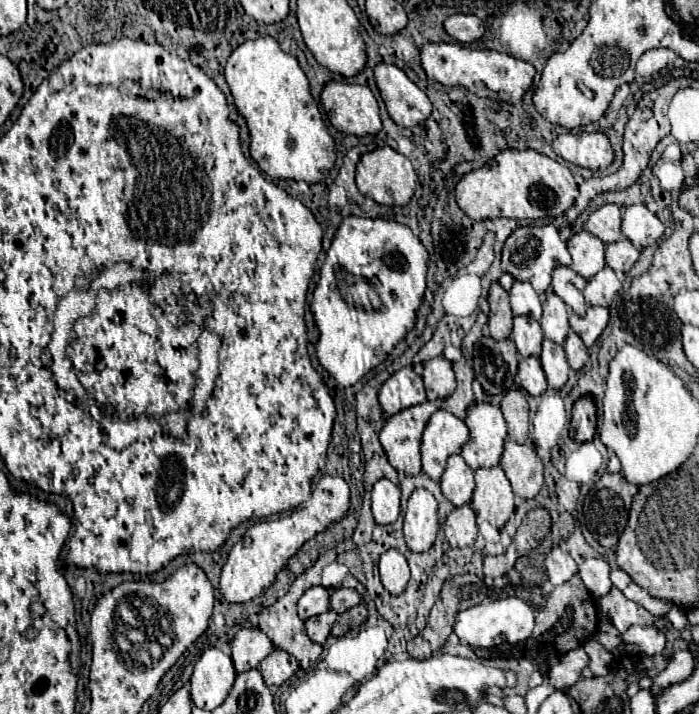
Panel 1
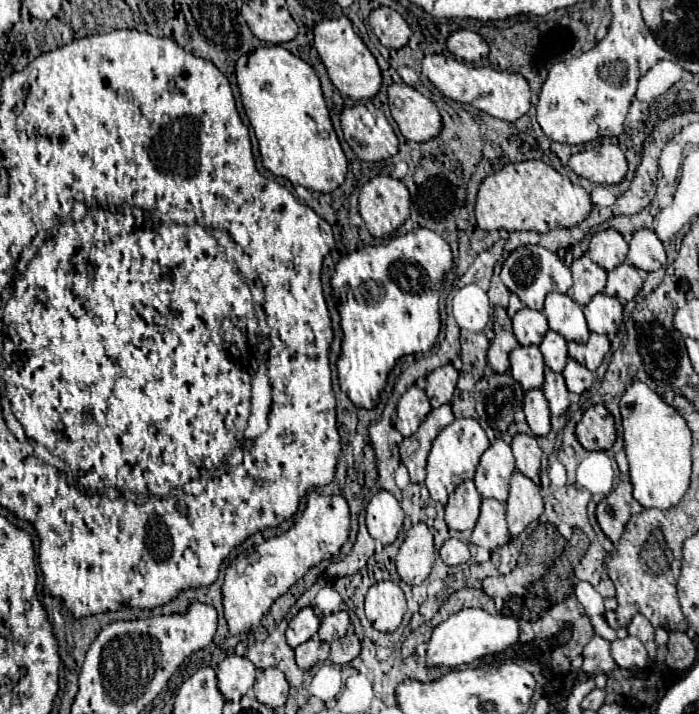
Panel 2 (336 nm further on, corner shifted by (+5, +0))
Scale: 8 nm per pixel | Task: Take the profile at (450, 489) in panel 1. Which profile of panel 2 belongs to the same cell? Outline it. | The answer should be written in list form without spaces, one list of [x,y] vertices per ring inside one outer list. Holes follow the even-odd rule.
[[[463,481],[451,495],[445,505],[445,523],[453,531],[471,531],[477,523],[481,507],[481,495],[475,489],[473,481]]]

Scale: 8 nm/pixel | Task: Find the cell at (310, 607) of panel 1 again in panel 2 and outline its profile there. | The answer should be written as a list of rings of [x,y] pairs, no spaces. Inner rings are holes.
[[[311,607],[301,609],[301,611],[291,619],[291,623],[289,623],[289,627],[287,627],[287,645],[289,645],[291,649],[295,649],[297,645],[309,641],[309,639],[317,633],[319,623],[321,623],[321,617],[317,617]]]

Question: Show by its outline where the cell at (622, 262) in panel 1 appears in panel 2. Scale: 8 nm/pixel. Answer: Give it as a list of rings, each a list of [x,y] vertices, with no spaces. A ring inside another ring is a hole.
[[[623,263],[617,269],[609,271],[609,281],[607,281],[605,293],[617,297],[621,303],[627,303],[641,291],[641,287],[643,287],[643,279],[641,279],[639,271],[633,265]]]

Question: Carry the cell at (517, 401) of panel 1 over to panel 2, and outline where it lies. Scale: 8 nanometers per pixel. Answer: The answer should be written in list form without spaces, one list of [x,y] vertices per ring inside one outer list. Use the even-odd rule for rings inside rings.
[[[515,435],[511,447],[513,447],[517,471],[521,471],[525,477],[537,483],[539,469],[541,469],[541,449],[537,441],[529,435]]]

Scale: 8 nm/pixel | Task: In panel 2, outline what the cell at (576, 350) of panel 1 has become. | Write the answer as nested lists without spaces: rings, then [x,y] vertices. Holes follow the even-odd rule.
[[[569,359],[567,361],[567,367],[563,371],[563,377],[565,377],[567,389],[571,393],[577,393],[577,395],[589,391],[591,385],[595,383],[595,375],[589,369],[585,369],[583,365],[579,365],[575,359]]]

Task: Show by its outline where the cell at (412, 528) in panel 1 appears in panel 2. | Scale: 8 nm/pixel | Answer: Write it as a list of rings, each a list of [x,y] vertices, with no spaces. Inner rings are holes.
[[[417,523],[411,527],[405,543],[397,553],[395,559],[397,573],[407,585],[421,585],[431,573],[433,561],[435,561],[433,535],[429,533],[425,523]]]

